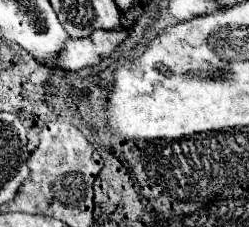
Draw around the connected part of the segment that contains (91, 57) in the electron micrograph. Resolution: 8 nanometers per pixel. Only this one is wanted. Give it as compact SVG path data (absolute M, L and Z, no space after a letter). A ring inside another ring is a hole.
M120 29L120 31L94 31L86 39L70 39L58 59L58 65L66 71L96 67L102 59L110 57L126 37L128 31Z

